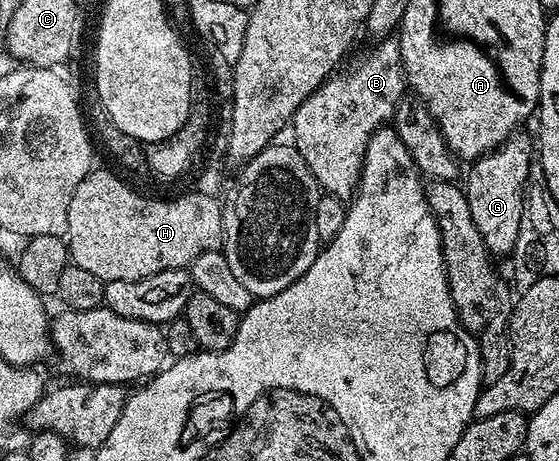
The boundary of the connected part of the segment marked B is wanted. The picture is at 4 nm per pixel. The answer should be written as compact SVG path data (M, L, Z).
M389 36L375 45L345 74L333 73L327 82L323 82L296 109L290 123L291 141L302 160L306 160L306 168L310 168L317 186L324 194L332 194L341 200L355 195L369 140L391 119L397 104L406 98L399 41Z

